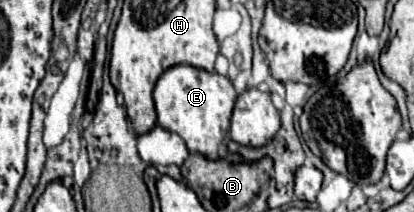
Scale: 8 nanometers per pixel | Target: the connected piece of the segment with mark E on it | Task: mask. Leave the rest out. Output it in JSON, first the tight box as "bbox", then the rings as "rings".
{"bbox":[154,65,238,159],"rings":[[[176,65],[164,71],[164,75],[158,79],[154,87],[158,125],[166,131],[178,133],[184,139],[188,151],[202,153],[210,159],[218,159],[218,149],[230,129],[230,117],[236,97],[238,95],[228,77],[208,73],[190,65]]]}

